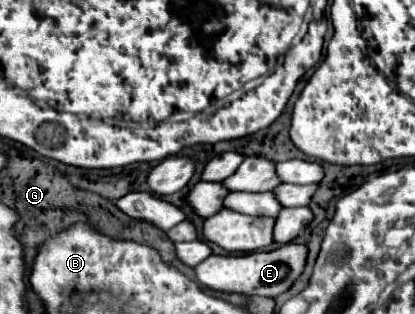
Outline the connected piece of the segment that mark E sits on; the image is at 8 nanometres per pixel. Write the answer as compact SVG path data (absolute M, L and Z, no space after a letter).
M282 245L274 251L256 251L248 255L210 255L206 261L202 261L194 273L198 281L212 289L222 293L240 293L240 295L258 295L258 297L278 297L280 293L288 291L290 285L302 275L304 263L306 263L306 245Z

